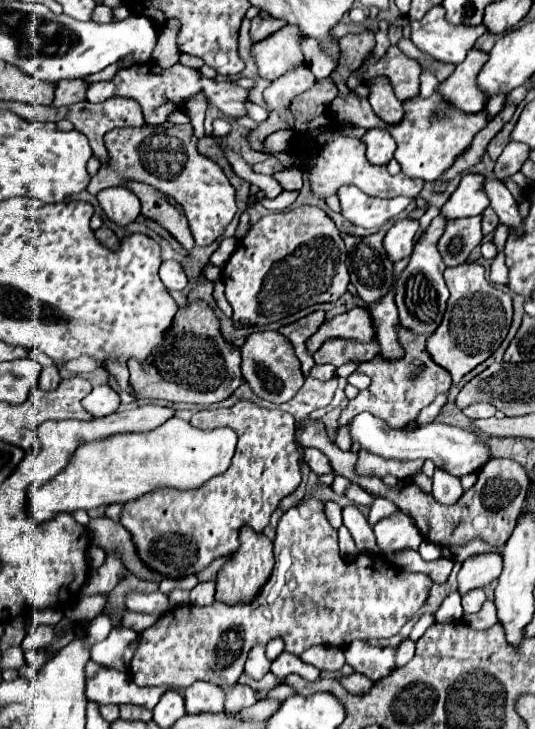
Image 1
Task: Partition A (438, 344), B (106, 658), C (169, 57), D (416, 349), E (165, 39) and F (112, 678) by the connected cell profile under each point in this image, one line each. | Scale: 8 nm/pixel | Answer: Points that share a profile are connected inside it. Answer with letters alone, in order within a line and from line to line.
A
B
C E
D
F

